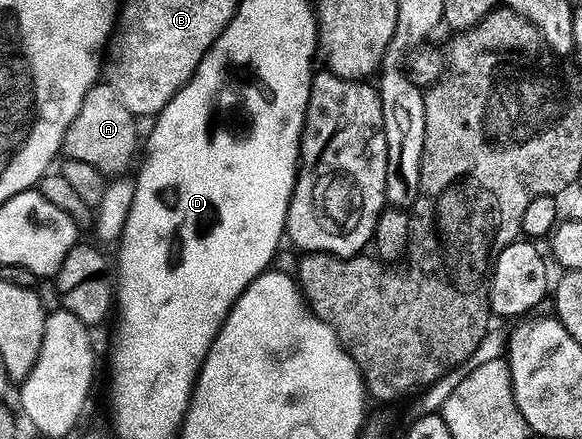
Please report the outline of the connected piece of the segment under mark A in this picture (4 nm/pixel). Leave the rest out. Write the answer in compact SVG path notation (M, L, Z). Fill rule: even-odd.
M96 83L85 95L73 123L69 123L65 131L62 156L81 159L81 163L89 163L104 175L126 174L135 153L135 124L135 114L117 99L117 91L106 83Z

